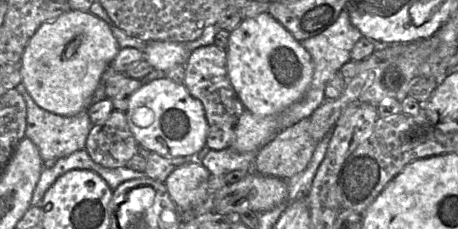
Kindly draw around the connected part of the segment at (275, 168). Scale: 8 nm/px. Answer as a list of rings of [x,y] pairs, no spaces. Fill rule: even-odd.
[[[304,118],[279,132],[256,154],[256,171],[281,179],[289,179],[305,169],[317,142],[309,132],[310,118]]]

